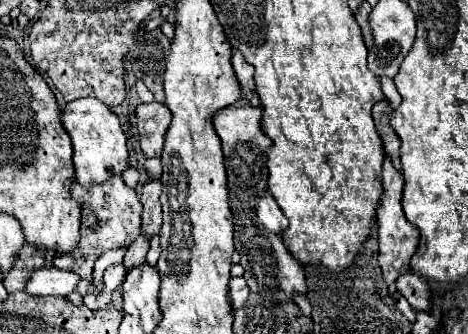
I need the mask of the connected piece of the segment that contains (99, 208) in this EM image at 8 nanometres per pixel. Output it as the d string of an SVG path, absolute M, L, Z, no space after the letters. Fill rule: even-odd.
M122 175L110 177L106 183L100 183L96 187L82 187L74 183L70 187L70 197L80 203L82 207L82 227L80 227L80 241L76 247L68 253L54 253L52 265L64 271L72 271L80 275L80 281L76 285L76 291L84 297L88 293L94 293L94 277L92 267L100 253L108 249L122 249L130 247L132 241L138 237L140 227L140 215L142 215L142 203L138 199L138 193L124 185Z

